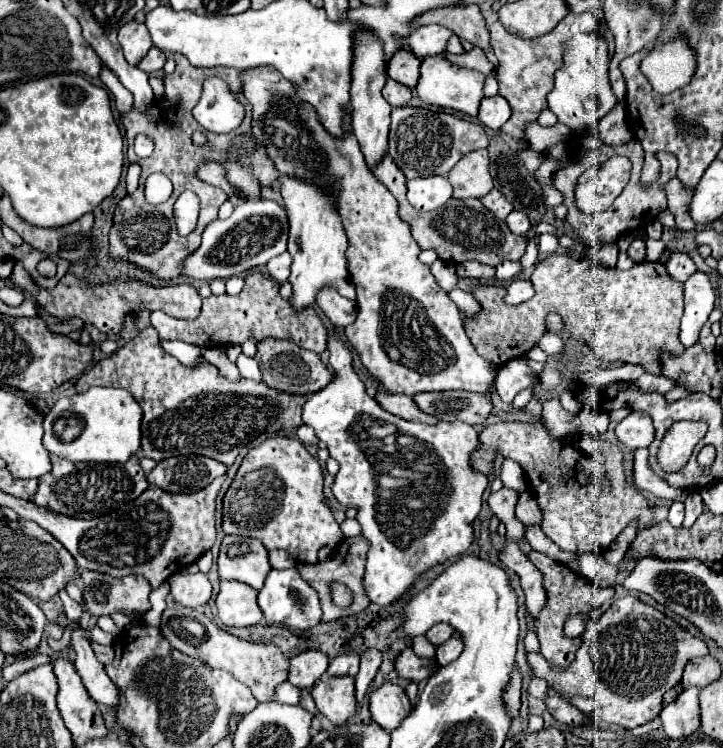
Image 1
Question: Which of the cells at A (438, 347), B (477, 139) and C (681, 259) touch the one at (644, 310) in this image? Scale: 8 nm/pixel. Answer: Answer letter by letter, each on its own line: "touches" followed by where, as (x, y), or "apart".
A: touches (475, 349)
B: apart
C: touches (671, 277)

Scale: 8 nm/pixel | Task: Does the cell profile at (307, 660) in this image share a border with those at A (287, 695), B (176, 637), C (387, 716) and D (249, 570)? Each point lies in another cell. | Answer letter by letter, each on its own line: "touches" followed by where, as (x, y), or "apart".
A: touches (294, 685)
B: touches (288, 670)
C: apart
D: apart

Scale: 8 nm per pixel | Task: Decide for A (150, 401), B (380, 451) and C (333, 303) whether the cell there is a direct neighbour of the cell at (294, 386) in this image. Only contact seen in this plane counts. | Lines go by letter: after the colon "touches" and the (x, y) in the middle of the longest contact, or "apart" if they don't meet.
A: touches (282, 391)
B: touches (325, 385)
C: apart

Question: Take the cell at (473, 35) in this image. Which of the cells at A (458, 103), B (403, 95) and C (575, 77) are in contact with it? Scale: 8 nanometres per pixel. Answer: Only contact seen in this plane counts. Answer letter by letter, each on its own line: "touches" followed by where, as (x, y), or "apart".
A: apart
B: apart
C: apart

